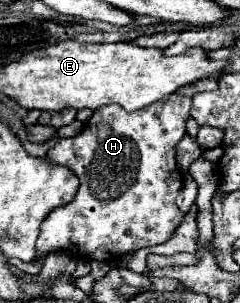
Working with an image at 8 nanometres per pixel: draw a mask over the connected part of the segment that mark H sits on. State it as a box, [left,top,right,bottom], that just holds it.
[37,93,191,261]

